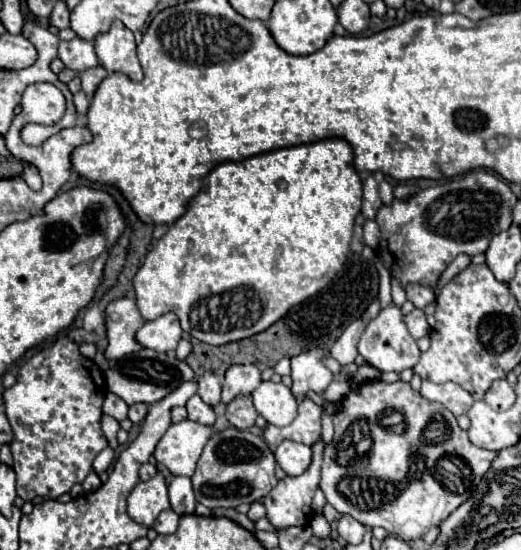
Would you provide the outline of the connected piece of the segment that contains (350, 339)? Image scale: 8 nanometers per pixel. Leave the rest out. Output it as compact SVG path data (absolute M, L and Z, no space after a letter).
M375 298L375 302L371 302L371 306L367 306L367 310L363 312L363 316L355 322L351 322L351 326L347 326L347 330L337 338L337 342L331 348L331 356L341 362L341 364L351 364L357 358L357 342L365 330L365 326L369 324L369 320L373 320L379 314L379 298Z

